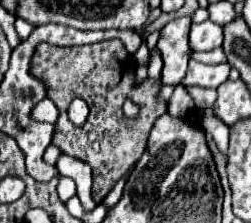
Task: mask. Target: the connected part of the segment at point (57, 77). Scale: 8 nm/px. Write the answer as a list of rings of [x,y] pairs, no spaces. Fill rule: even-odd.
[[[104,40],[96,44],[86,46],[70,46],[60,48],[52,44],[38,44],[32,56],[30,74],[34,78],[40,78],[48,86],[48,98],[56,104],[60,116],[56,122],[56,130],[52,136],[52,144],[60,146],[60,150],[72,158],[84,160],[92,166],[92,198],[96,204],[100,204],[106,194],[112,190],[112,184],[116,184],[122,174],[134,164],[142,152],[146,150],[146,140],[150,126],[166,114],[166,104],[156,98],[160,80],[146,78],[138,88],[134,88],[134,58],[124,50],[124,44],[120,40]],[[74,96],[82,96],[86,104],[90,106],[90,116],[84,128],[76,128],[66,118],[66,106]],[[126,98],[130,98],[140,106],[138,118],[130,120],[122,114],[122,104]]]

